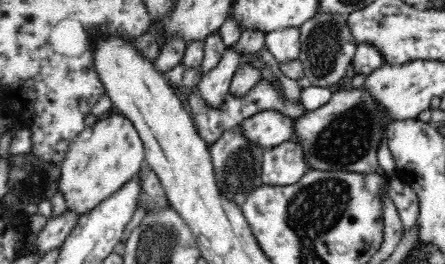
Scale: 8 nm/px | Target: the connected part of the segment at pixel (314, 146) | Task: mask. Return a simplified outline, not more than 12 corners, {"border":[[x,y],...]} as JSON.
{"border":[[363,86],[294,121],[308,170],[381,171],[392,122]]}

